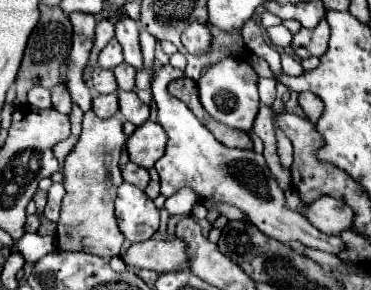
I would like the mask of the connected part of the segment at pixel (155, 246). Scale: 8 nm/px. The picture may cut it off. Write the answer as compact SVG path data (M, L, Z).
M180 238L172 240L144 240L128 248L128 254L122 258L128 266L146 268L154 272L176 272L188 264L186 242Z

